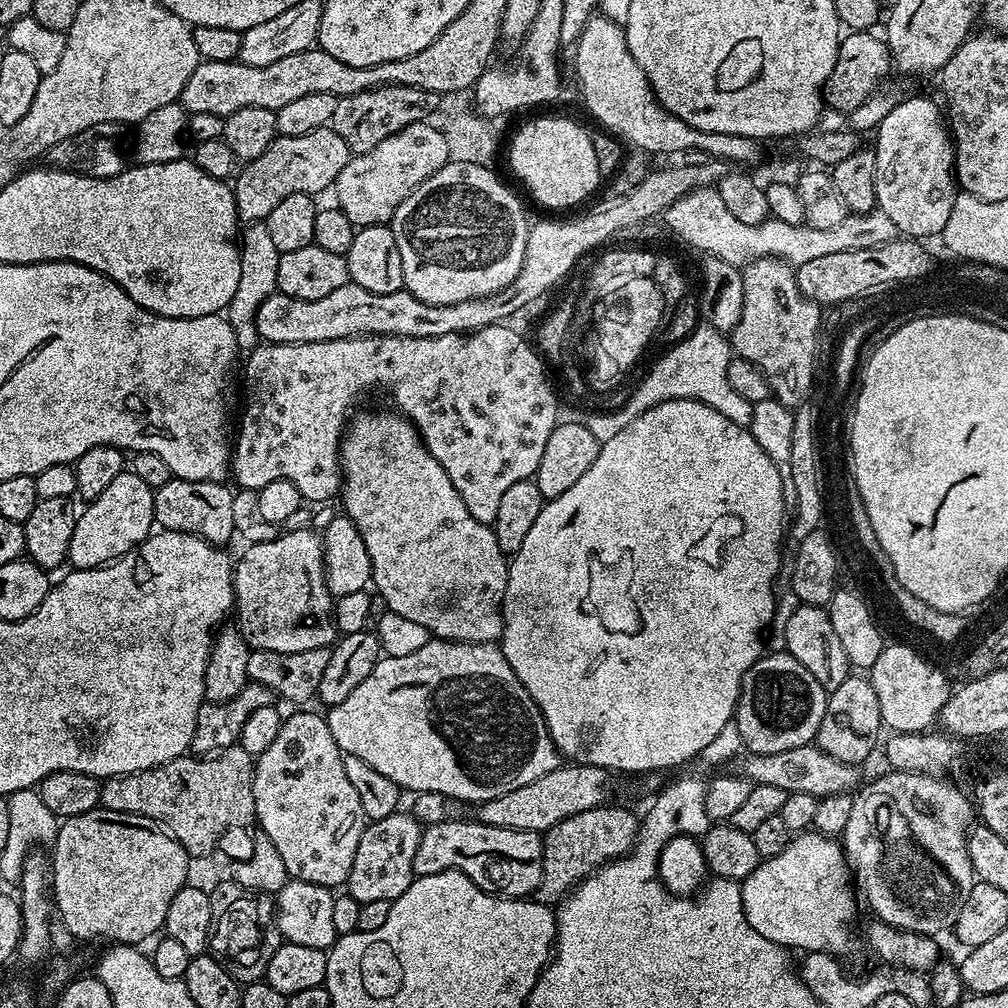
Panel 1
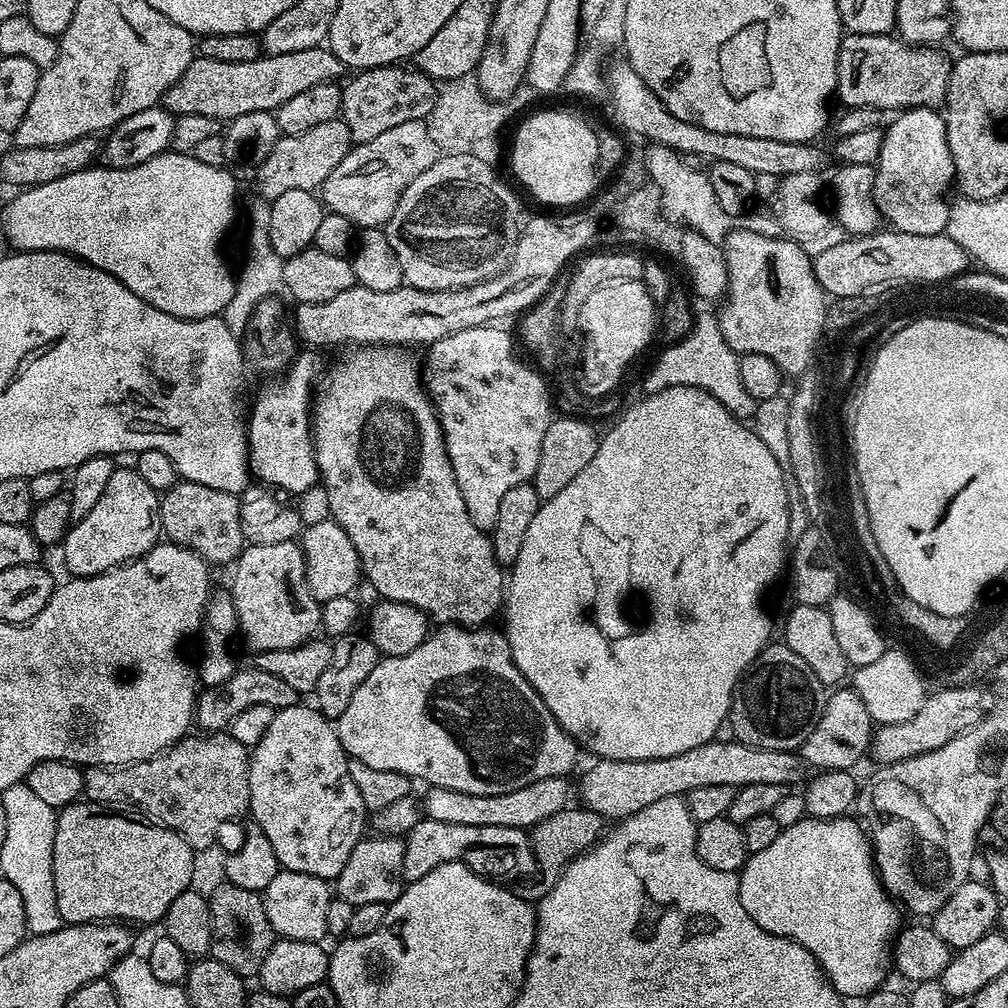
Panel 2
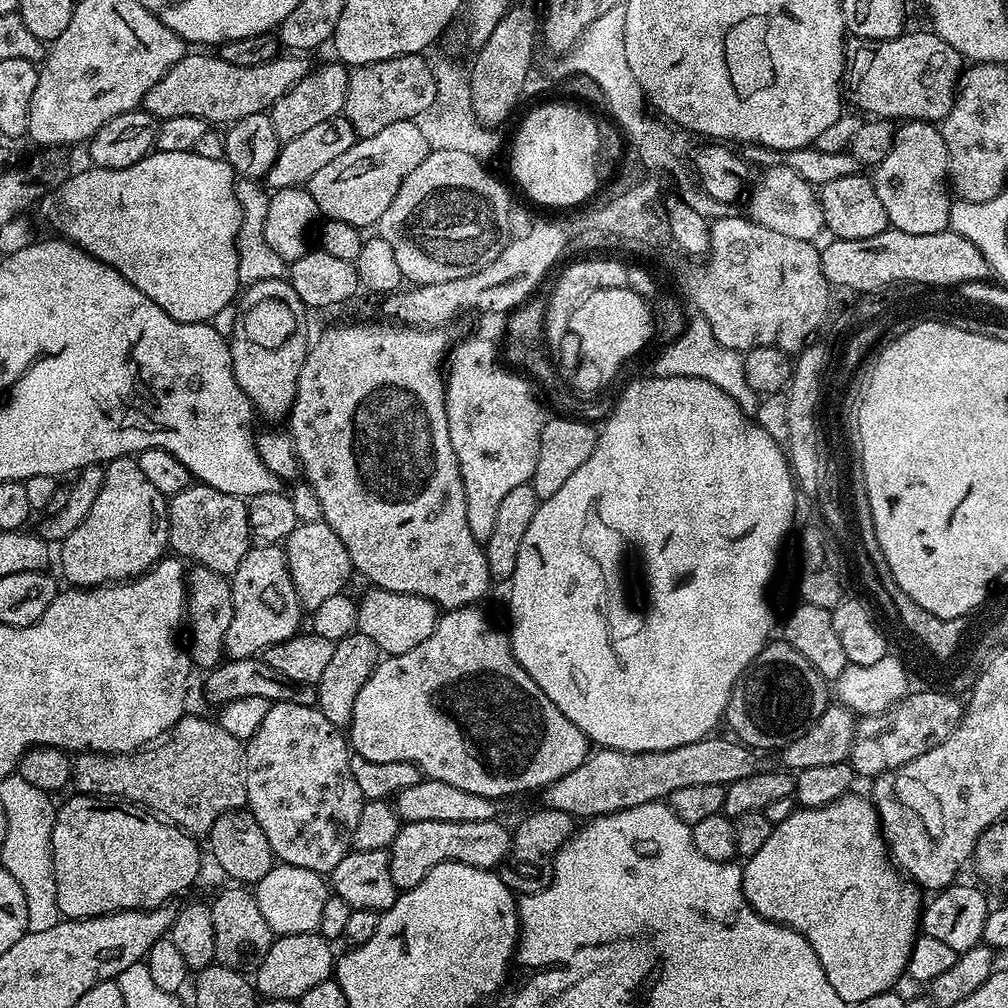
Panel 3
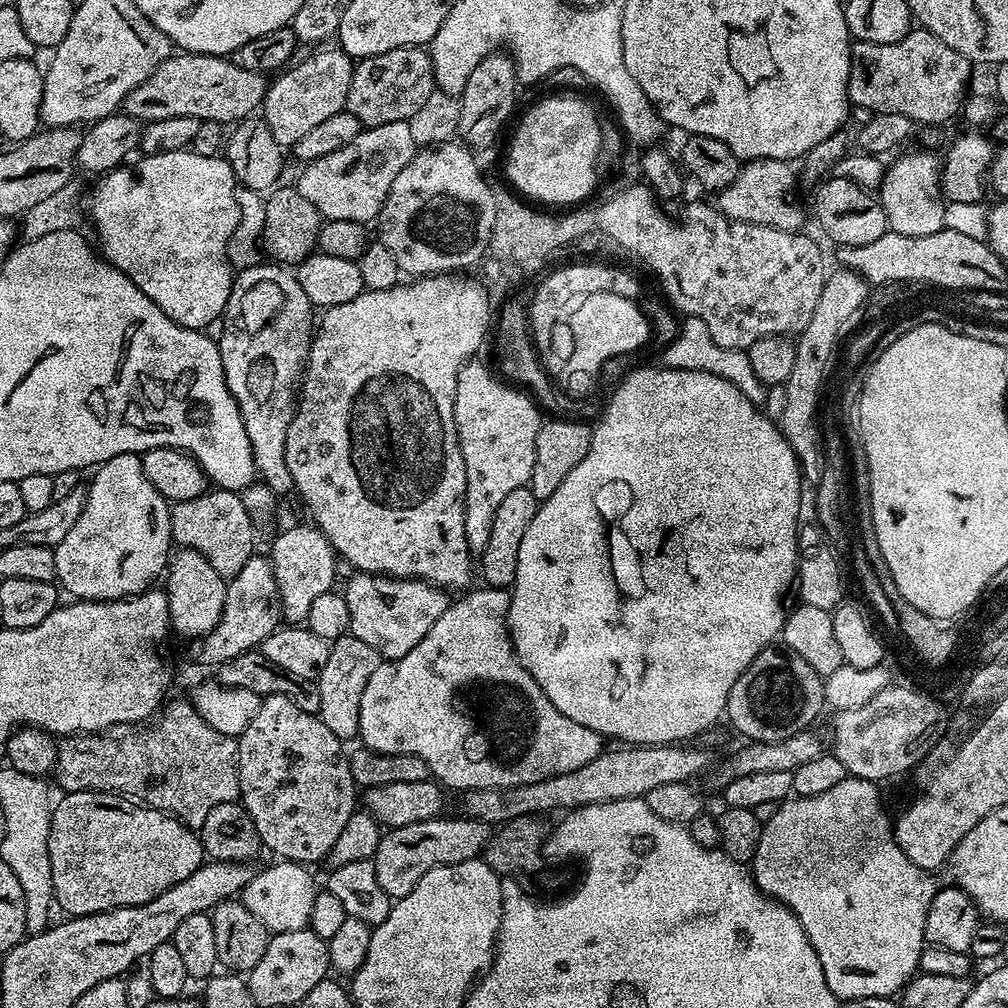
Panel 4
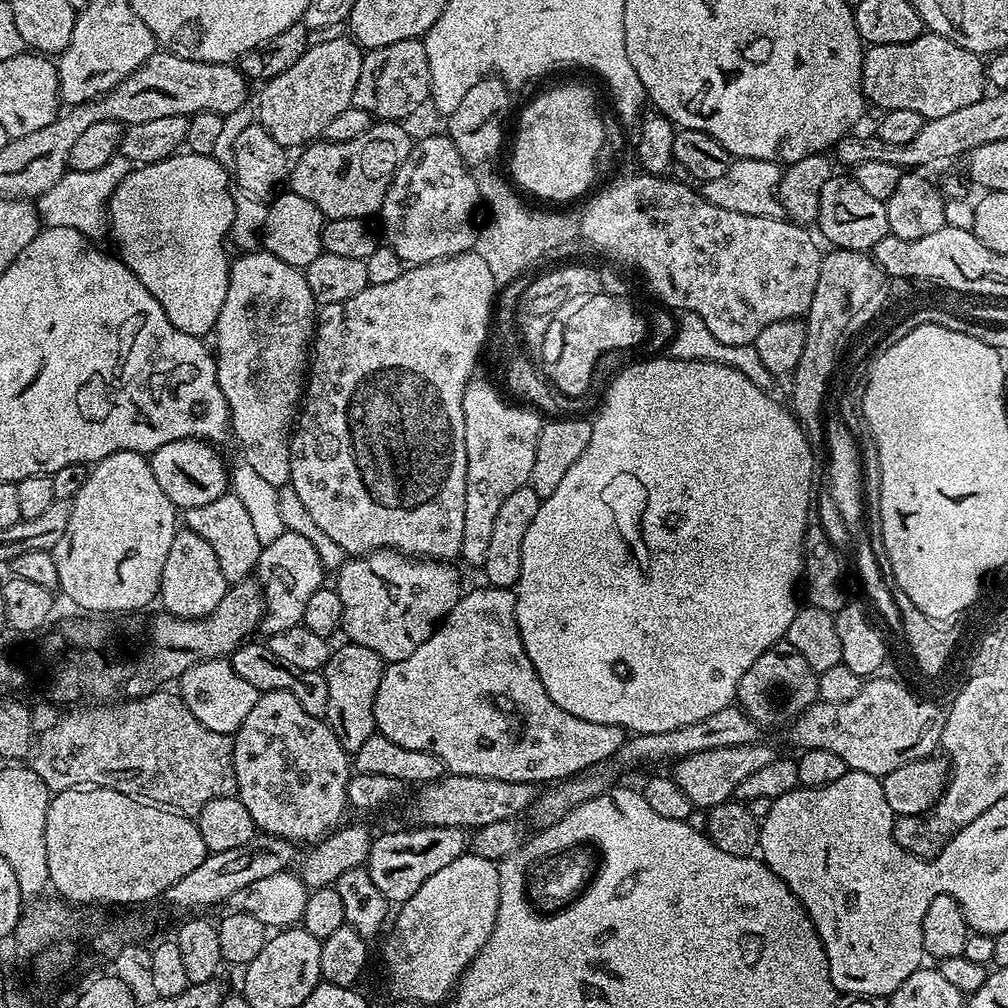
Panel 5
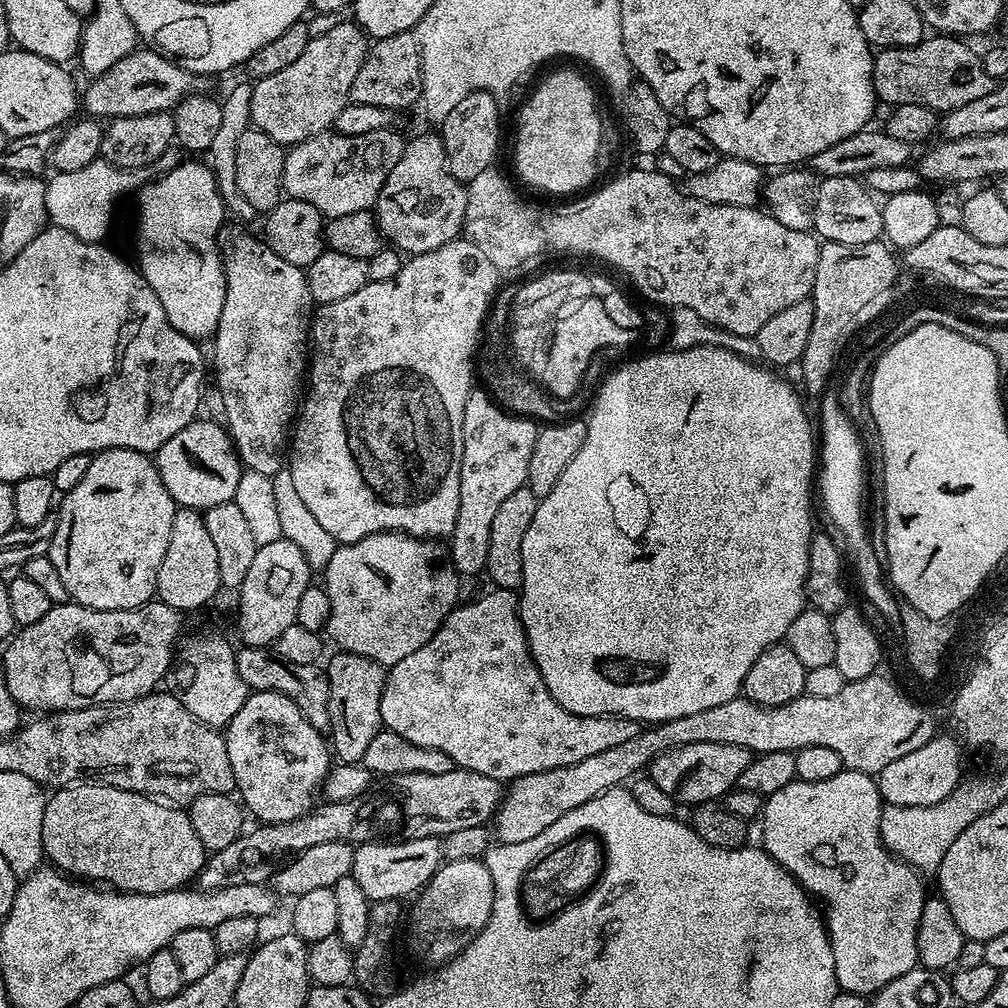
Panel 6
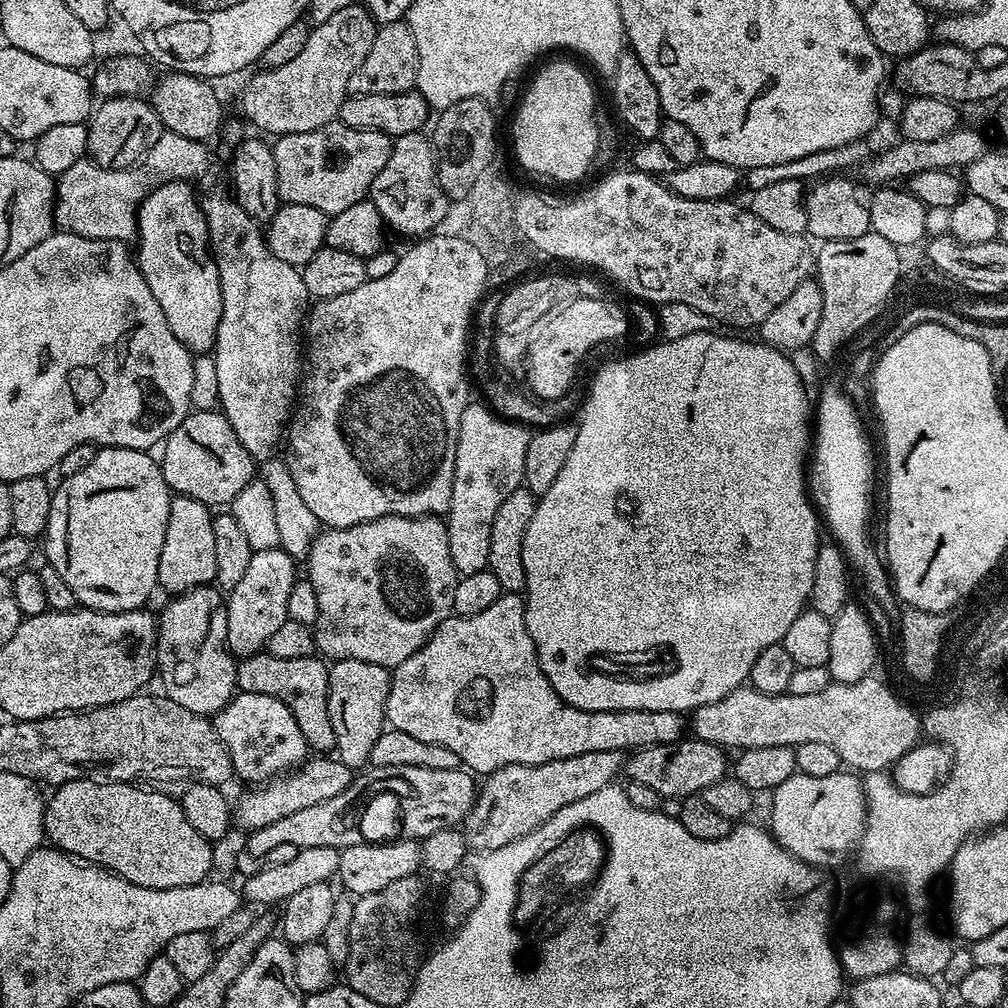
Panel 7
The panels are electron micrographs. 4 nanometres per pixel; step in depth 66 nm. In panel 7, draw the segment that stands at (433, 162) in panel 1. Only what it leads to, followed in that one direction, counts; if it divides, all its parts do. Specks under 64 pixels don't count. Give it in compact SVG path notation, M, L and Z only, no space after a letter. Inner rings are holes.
M339 122L310 130L306 134L275 137L274 166L278 170L278 194L286 204L314 206L330 218L342 214L354 202L371 193L374 178L390 162L393 137L374 130L358 130Z

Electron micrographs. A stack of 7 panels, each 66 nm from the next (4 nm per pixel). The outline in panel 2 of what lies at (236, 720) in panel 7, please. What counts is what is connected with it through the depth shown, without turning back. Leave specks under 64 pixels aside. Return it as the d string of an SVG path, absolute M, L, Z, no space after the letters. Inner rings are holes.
M301 702L277 708L274 718L270 718L266 734L262 734L257 744L251 745L248 812L254 823L262 826L262 834L270 838L270 846L274 846L274 854L283 871L314 874L314 878L334 882L338 874L342 874L342 866L346 866L350 850L354 850L365 835L366 809L362 794L358 794L358 786L354 786L354 778L350 778L350 757L338 738L335 723L322 715L319 708L308 704Z

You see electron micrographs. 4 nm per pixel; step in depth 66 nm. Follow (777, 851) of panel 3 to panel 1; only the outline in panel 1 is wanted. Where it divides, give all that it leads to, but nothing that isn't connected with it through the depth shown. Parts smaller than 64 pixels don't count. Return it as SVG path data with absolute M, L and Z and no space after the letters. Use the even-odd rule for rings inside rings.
M815 830L793 835L778 854L761 859L754 874L750 874L740 884L740 889L746 922L750 922L750 926L762 934L762 938L770 938L770 942L789 950L801 948L804 954L828 952L837 958L843 957L843 952L851 946L852 919L856 916L858 900L854 895L854 881L848 871L848 862L844 858L844 849L839 839Z

